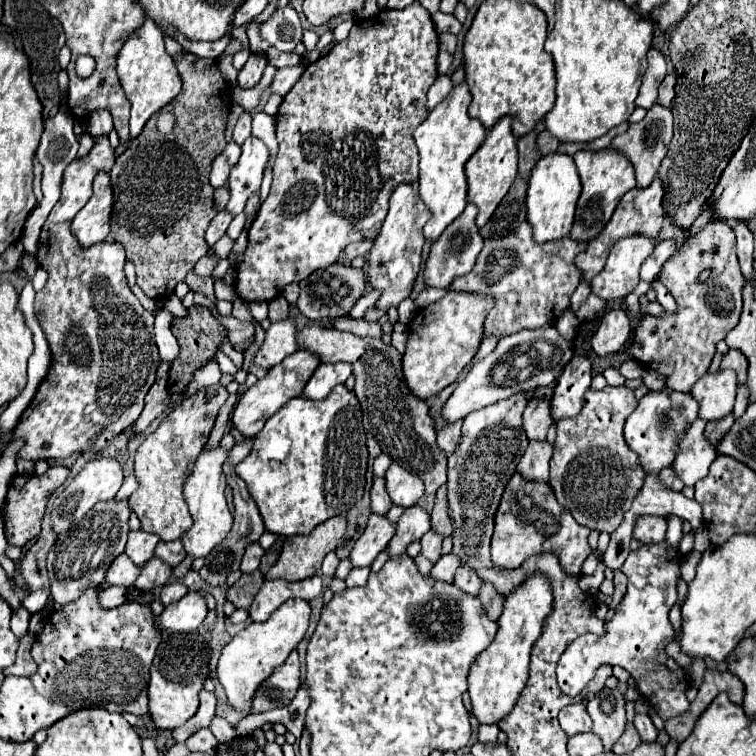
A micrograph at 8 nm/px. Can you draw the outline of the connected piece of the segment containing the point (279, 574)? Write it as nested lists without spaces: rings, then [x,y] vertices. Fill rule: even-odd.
[[[337,515],[329,521],[323,521],[321,525],[317,525],[317,529],[313,529],[309,535],[295,535],[295,537],[287,537],[281,549],[281,555],[277,559],[277,563],[269,569],[269,573],[265,575],[265,579],[285,579],[285,581],[301,581],[301,579],[309,579],[313,575],[319,573],[321,569],[321,561],[325,557],[325,553],[335,551],[339,539],[343,537],[347,527],[345,517]]]

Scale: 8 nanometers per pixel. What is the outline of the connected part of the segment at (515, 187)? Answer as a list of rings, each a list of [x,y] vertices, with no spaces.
[[[517,177],[505,199],[499,203],[493,217],[487,221],[485,227],[479,229],[483,239],[501,239],[525,221],[525,213],[527,213],[525,193],[527,193],[527,181]]]

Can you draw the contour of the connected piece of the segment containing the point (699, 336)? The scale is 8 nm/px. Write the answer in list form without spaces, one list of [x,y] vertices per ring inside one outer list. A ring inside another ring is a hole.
[[[715,221],[715,223],[707,223],[693,239],[689,239],[659,271],[659,281],[669,289],[669,293],[673,293],[679,311],[677,315],[667,313],[665,317],[653,317],[647,315],[643,317],[643,321],[639,323],[639,327],[635,329],[635,337],[633,337],[633,345],[629,347],[631,355],[639,361],[643,361],[647,367],[655,369],[657,373],[667,377],[667,387],[675,389],[675,391],[685,391],[689,393],[693,383],[699,381],[701,375],[707,373],[711,359],[715,355],[715,345],[727,337],[727,333],[737,325],[739,317],[741,317],[741,309],[743,309],[743,287],[745,287],[745,277],[739,269],[739,261],[737,261],[737,253],[735,253],[735,233],[727,223]],[[711,267],[713,275],[709,277],[707,283],[697,285],[697,275]]]

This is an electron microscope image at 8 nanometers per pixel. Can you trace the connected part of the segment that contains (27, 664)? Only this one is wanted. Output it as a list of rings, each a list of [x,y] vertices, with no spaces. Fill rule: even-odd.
[[[27,635],[23,641],[21,641],[21,649],[19,649],[19,661],[15,661],[11,667],[7,667],[3,673],[5,675],[33,675],[35,673],[35,661],[31,659],[31,655],[29,655],[29,649],[27,649],[27,645],[31,643],[31,637]]]

